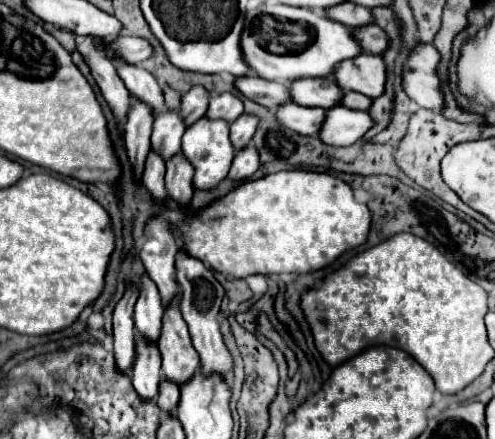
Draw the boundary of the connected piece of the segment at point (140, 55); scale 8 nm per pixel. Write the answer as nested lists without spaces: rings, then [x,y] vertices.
[[[118,37],[118,41],[110,43],[110,49],[114,55],[134,65],[142,65],[144,61],[154,57],[152,45],[140,37]]]

